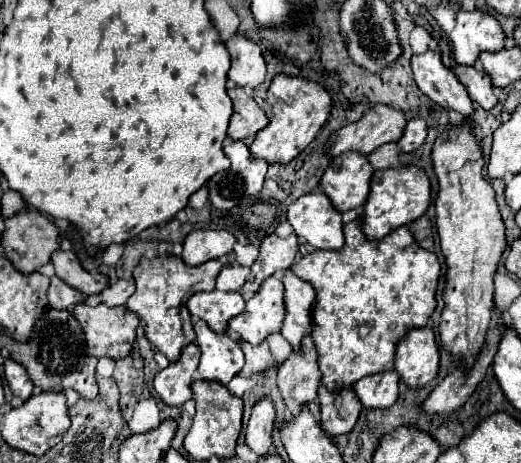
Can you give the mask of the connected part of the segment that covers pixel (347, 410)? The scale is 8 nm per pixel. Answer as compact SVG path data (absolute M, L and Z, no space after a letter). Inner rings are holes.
M319 386L319 404L321 426L329 436L335 438L353 430L361 412L361 402L351 388L329 392L325 386Z

